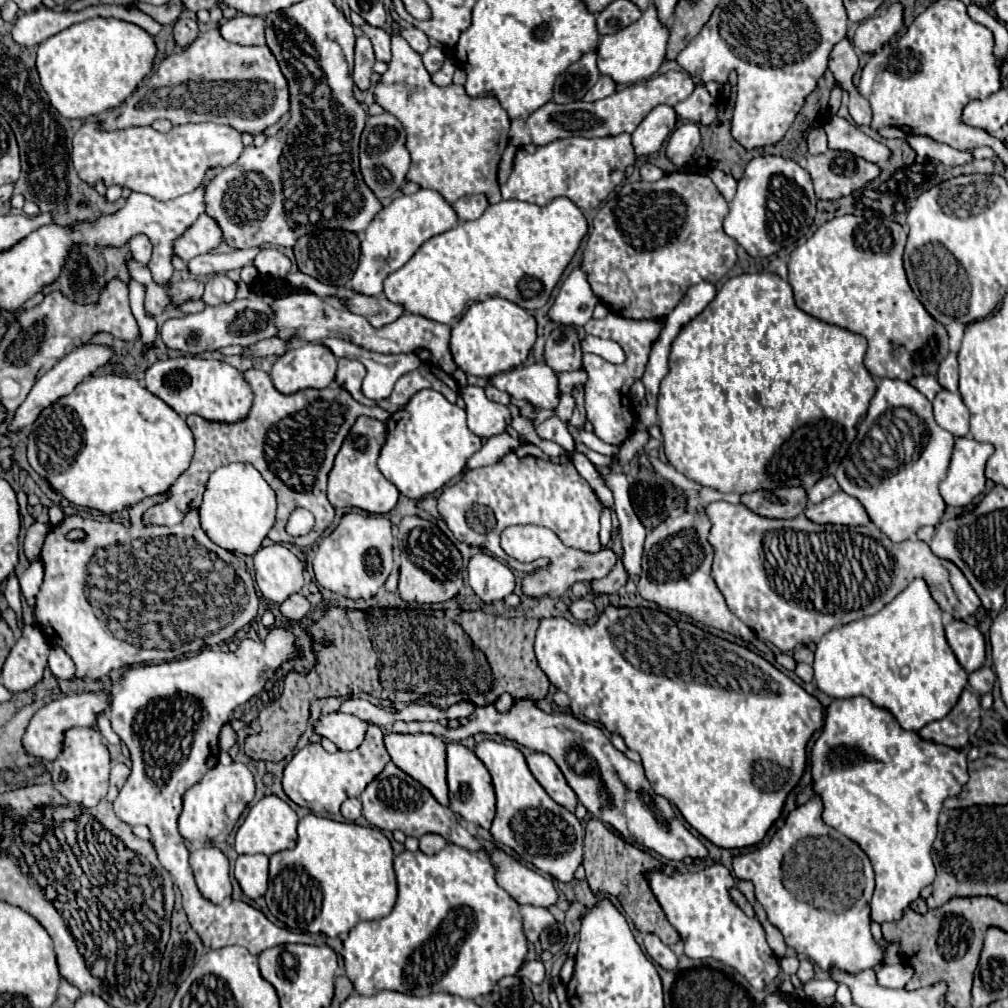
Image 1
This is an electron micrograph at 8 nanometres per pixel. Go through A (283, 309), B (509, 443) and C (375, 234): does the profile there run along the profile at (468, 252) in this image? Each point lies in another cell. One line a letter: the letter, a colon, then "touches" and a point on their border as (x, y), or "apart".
A: touches (428, 319)
B: apart
C: touches (415, 252)

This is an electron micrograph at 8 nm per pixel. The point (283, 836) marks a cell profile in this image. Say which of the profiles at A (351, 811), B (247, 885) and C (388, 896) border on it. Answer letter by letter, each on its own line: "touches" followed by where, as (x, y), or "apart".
A: apart
B: touches (253, 853)
C: touches (292, 847)

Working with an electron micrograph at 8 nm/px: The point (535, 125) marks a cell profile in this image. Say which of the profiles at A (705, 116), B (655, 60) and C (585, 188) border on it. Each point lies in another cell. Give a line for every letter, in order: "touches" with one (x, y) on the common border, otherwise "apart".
A: touches (687, 96)
B: touches (638, 81)
C: touches (575, 136)

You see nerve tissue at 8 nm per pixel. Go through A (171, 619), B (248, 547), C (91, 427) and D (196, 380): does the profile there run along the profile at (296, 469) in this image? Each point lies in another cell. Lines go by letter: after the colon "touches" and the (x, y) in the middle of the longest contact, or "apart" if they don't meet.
A: touches (165, 525)
B: touches (261, 477)
C: touches (192, 455)
D: touches (230, 423)

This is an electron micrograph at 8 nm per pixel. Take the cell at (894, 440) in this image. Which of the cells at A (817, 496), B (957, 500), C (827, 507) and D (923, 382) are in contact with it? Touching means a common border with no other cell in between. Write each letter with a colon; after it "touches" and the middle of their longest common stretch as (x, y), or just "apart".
A: touches (837, 481)
B: touches (945, 476)
C: touches (859, 503)
D: touches (920, 391)

